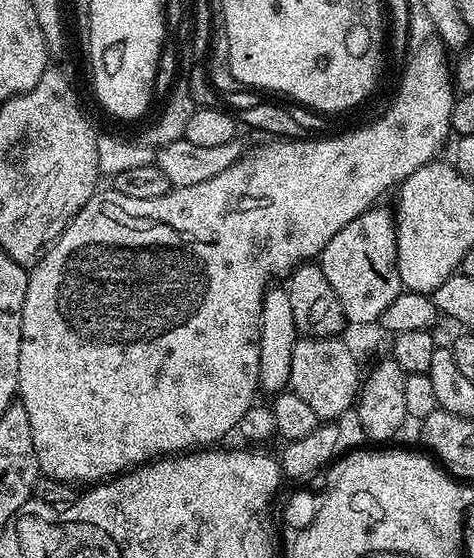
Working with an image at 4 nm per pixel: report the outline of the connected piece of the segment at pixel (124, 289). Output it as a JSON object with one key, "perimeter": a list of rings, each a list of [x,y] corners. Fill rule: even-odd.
{"perimeter":[[[430,39],[425,41],[413,53],[413,58],[409,61],[409,66],[405,69],[405,74],[401,77],[401,86],[397,89],[397,94],[393,97],[393,102],[389,105],[389,110],[382,117],[374,119],[370,125],[361,125],[358,129],[353,129],[350,133],[341,133],[338,137],[325,137],[322,141],[312,141],[306,139],[304,141],[290,141],[288,139],[273,139],[268,143],[270,145],[261,145],[258,149],[253,149],[244,154],[241,160],[234,163],[231,167],[227,167],[227,171],[219,171],[219,175],[215,175],[215,179],[207,179],[203,183],[195,183],[195,187],[183,187],[182,189],[170,188],[168,193],[164,193],[159,199],[131,199],[131,195],[119,195],[112,191],[98,191],[93,194],[90,201],[85,204],[80,211],[71,219],[68,227],[57,236],[56,241],[49,246],[41,255],[40,261],[29,269],[29,282],[27,283],[27,299],[23,299],[23,327],[21,328],[21,342],[19,343],[19,375],[17,376],[17,388],[19,390],[19,403],[23,407],[27,407],[27,419],[31,419],[31,439],[35,443],[35,451],[37,452],[37,468],[42,474],[51,479],[59,479],[60,481],[68,481],[70,483],[78,483],[77,481],[89,481],[85,483],[101,483],[106,479],[112,479],[126,471],[132,470],[134,467],[140,467],[146,463],[152,462],[154,459],[165,459],[170,455],[181,455],[186,451],[197,451],[202,447],[213,447],[221,441],[230,432],[236,430],[239,419],[243,419],[243,415],[250,409],[259,396],[259,347],[257,343],[260,339],[260,315],[263,307],[265,290],[271,285],[269,277],[277,277],[288,275],[302,263],[312,262],[314,259],[320,258],[323,247],[327,247],[327,243],[331,243],[331,239],[335,235],[339,235],[339,231],[347,223],[351,223],[351,219],[355,219],[359,215],[363,215],[369,209],[374,208],[378,204],[377,201],[389,188],[400,186],[401,182],[407,179],[407,175],[411,175],[415,171],[419,171],[419,167],[423,167],[427,162],[434,160],[438,156],[437,153],[445,145],[445,140],[451,137],[449,124],[451,123],[451,107],[455,100],[455,81],[451,76],[451,61],[448,61],[447,50],[440,41]]]}

